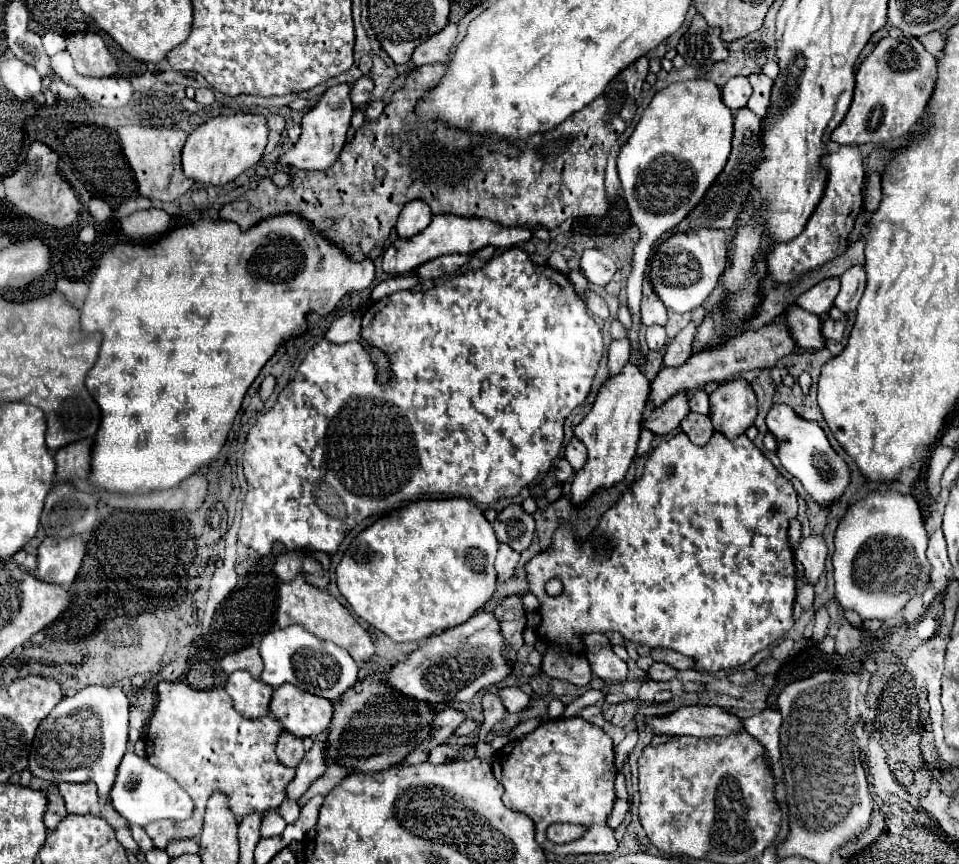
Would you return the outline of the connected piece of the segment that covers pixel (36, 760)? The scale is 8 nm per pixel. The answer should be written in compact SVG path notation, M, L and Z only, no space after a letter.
M85 687L75 695L63 697L43 719L29 753L29 771L35 777L55 783L95 781L99 797L105 803L109 799L117 767L127 749L127 727L129 699L121 687Z

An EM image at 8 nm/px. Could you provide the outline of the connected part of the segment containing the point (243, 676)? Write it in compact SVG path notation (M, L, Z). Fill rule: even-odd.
M235 671L229 675L225 687L233 699L233 707L247 719L259 719L269 715L269 701L273 689L263 681L253 679L247 671Z

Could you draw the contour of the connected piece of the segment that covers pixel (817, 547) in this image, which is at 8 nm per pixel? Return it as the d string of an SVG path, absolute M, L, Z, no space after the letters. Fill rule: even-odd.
M823 535L801 537L799 551L795 551L795 559L805 567L807 581L817 583L817 579L825 571L825 559L827 559L827 543Z

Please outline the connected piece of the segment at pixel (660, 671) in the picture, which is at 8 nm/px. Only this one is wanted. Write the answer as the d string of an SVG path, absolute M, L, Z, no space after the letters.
M653 663L649 669L647 669L647 677L653 679L653 681L669 681L677 675L677 671L665 663Z

